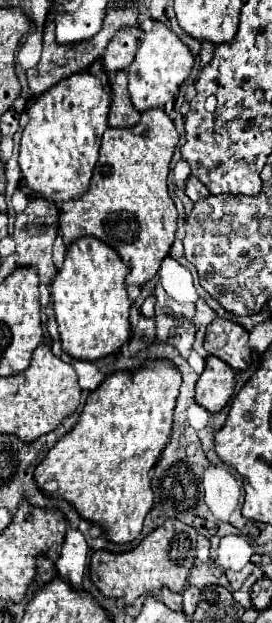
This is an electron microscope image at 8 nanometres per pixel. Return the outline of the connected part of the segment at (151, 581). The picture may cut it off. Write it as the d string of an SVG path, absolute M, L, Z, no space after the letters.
M166 519L166 523L154 529L136 549L128 553L96 551L90 563L90 579L104 597L120 599L124 605L132 605L140 595L156 595L168 587L180 593L186 585L188 571L196 559L196 529L184 525L178 519Z

